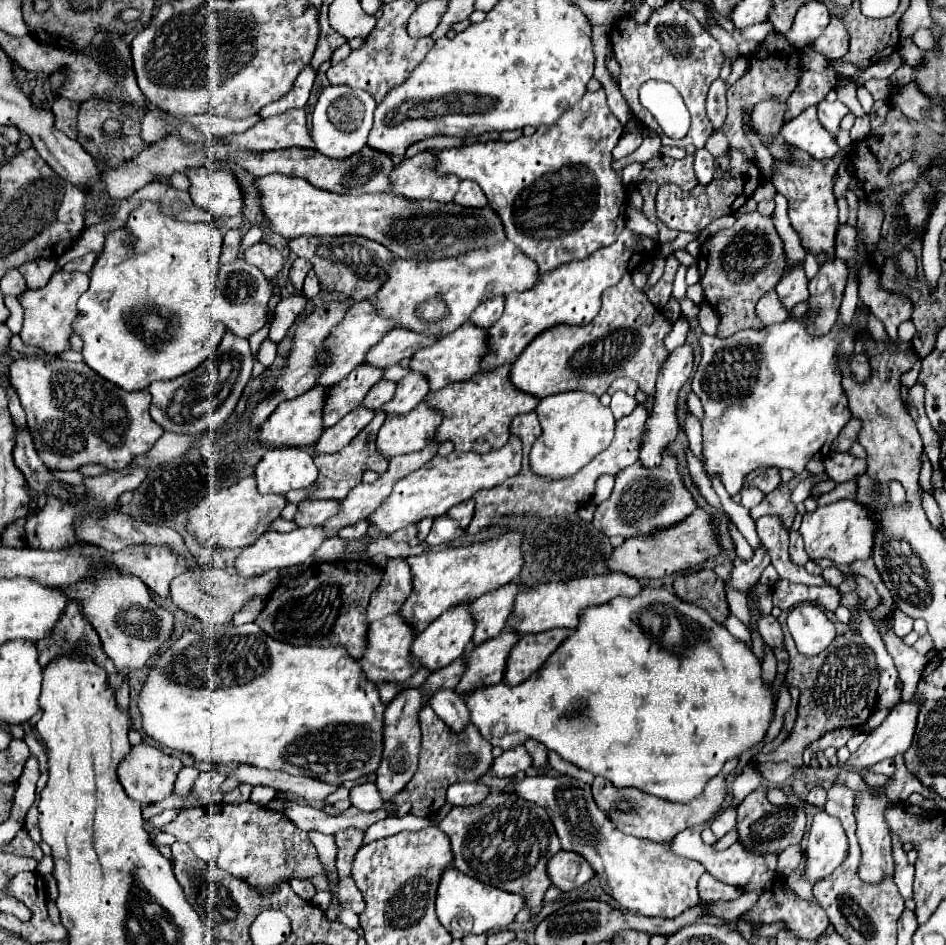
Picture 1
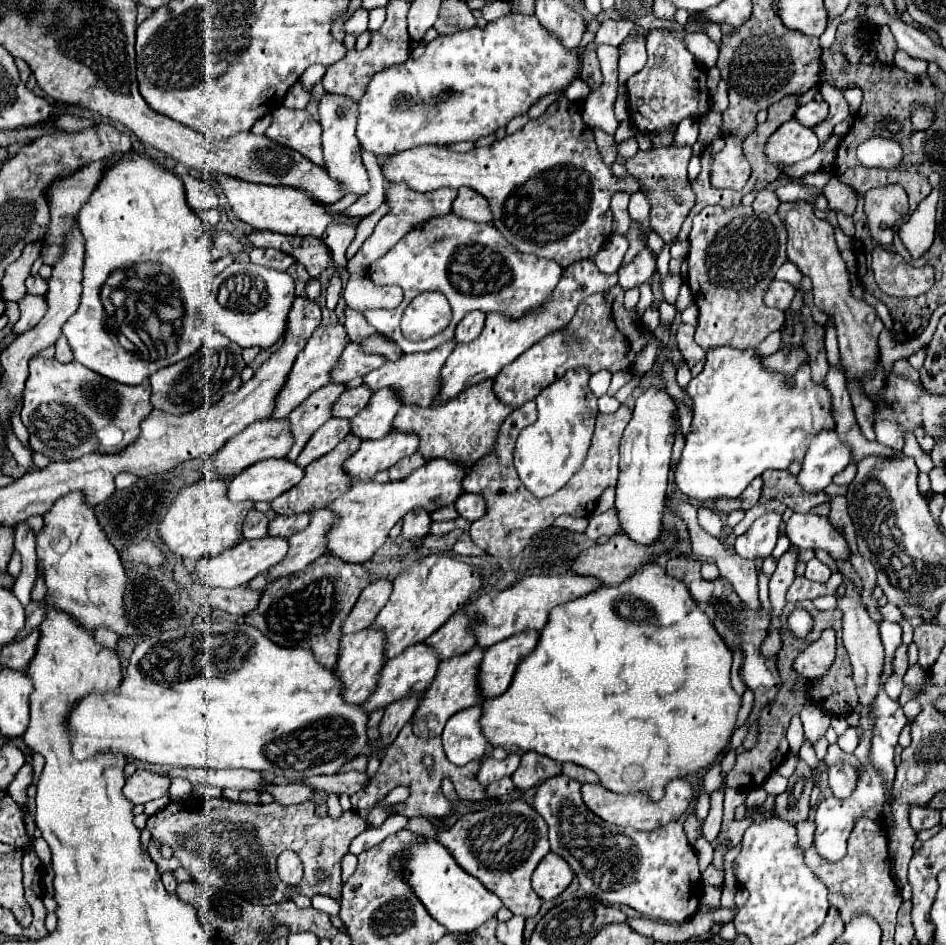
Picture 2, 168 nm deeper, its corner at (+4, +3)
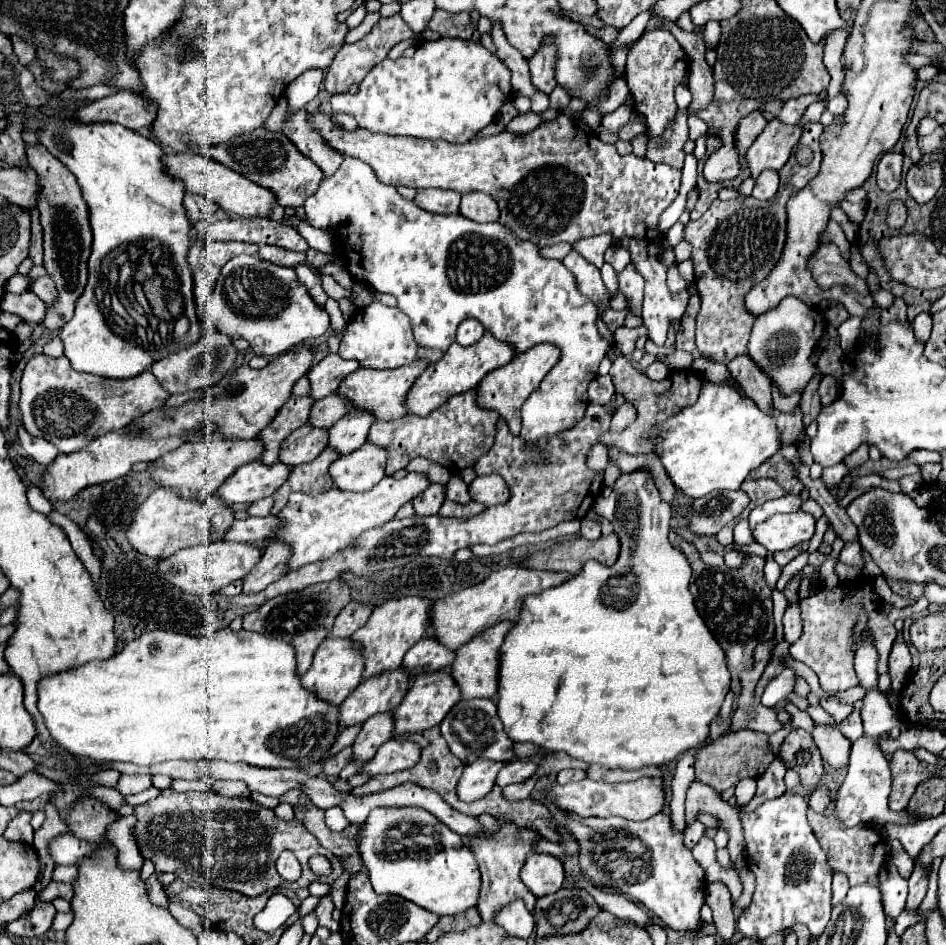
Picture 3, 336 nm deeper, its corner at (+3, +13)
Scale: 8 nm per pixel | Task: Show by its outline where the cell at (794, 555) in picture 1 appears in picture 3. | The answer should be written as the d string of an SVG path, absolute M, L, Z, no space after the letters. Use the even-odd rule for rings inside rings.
M773 640L759 644L755 648L755 656L753 656L755 658L753 668L741 672L741 676L739 676L741 692L739 692L737 706L735 706L733 716L731 716L729 732L741 730L741 728L751 728L751 730L757 730L757 732L773 734L779 728L783 728L777 722L775 711L772 708L763 706L759 700L755 700L755 686L757 686L757 682L759 682L765 666L767 666L771 646L773 646Z

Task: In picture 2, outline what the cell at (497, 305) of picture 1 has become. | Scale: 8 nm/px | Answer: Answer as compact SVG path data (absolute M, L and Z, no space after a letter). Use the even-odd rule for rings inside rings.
M472 312L472 314L466 314L466 318L460 322L460 326L456 328L456 340L458 342L472 342L484 328L484 320L486 320L486 314L484 312Z

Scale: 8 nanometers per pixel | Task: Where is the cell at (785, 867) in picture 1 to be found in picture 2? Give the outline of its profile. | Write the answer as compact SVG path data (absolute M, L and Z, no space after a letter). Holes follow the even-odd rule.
M806 820L802 822L798 828L798 848L802 852L806 852L810 846L812 846L812 838L814 838L814 822L812 820Z

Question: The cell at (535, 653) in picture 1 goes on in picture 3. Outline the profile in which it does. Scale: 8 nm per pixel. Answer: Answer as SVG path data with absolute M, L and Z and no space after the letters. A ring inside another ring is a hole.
M499 622L485 632L473 636L469 644L463 644L455 650L455 660L451 664L451 676L457 680L457 686L461 690L461 700L469 698L493 698L497 694L497 672L499 672L499 646L505 640L507 630L511 628L511 622Z

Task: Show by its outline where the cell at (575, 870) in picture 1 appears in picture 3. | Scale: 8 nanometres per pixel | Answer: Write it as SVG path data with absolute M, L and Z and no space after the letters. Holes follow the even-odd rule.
M533 852L521 868L521 880L537 898L557 892L563 884L563 864L549 854Z

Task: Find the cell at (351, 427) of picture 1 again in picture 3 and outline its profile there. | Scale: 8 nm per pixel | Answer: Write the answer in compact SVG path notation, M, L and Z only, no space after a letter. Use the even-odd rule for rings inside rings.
M301 426L297 428L297 432L293 432L285 444L281 444L281 464L289 464L289 468L305 464L315 460L323 450L327 448L327 430L319 430L319 428L311 428L311 426Z

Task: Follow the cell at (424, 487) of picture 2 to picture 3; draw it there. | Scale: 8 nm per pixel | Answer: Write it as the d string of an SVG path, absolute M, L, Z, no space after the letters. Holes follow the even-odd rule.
M409 472L403 480L395 480L385 476L377 486L373 486L367 492L341 492L337 488L331 488L329 492L311 496L293 492L289 496L287 506L281 510L281 532L273 536L273 540L285 542L293 554L287 560L287 572L301 568L311 562L327 560L341 552L345 546L353 544L365 530L381 526L395 518L397 510L413 500L417 494L421 494L429 486L429 480L425 474Z

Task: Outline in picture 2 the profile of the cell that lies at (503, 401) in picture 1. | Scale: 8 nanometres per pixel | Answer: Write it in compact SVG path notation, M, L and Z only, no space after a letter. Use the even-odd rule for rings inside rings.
M478 382L468 390L462 390L456 398L436 406L402 406L394 418L392 430L416 432L420 436L418 452L426 458L448 458L458 462L476 462L492 452L496 444L496 430L504 418L512 414L512 406L500 402L494 394L494 382Z

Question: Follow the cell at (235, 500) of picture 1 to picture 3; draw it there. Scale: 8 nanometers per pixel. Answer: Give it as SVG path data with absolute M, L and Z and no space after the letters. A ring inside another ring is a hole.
M153 490L145 502L135 510L135 516L131 524L125 530L125 536L139 554L149 558L165 558L173 552L197 544L209 544L221 540L225 530L233 524L233 512L229 506L223 506L223 502L215 496L209 496L209 500L183 500L175 492L169 490Z

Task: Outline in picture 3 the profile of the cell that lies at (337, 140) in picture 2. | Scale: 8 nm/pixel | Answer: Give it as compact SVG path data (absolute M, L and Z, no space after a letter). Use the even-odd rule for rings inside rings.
M345 156L337 174L319 184L317 192L305 200L303 210L307 224L325 230L337 246L341 244L341 254L347 260L345 268L353 280L367 282L373 290L393 294L399 300L397 306L411 318L417 344L445 352L449 344L455 342L457 326L467 318L475 318L497 340L511 344L515 355L540 343L555 344L561 350L561 358L551 374L543 378L539 390L533 392L521 408L521 438L537 442L539 438L573 428L583 418L587 386L597 376L599 362L609 350L609 342L599 336L599 310L595 302L579 292L575 276L559 260L539 256L535 244L517 240L517 236L499 222L477 224L461 214L445 216L423 210L415 202L399 196L397 188L381 184L369 164L351 156Z

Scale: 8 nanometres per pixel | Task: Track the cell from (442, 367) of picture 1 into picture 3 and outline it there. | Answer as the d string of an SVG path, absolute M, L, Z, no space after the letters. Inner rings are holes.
M417 360L409 366L401 366L395 370L371 370L371 368L359 368L345 376L341 386L337 388L339 396L351 402L357 410L367 410L375 416L375 420L397 420L405 416L405 396L417 376L427 368L425 360Z

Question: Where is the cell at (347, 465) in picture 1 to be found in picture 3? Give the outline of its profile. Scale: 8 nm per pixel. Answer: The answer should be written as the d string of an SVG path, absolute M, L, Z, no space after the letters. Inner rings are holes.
M325 448L313 462L295 466L289 472L289 480L285 480L285 484L281 488L277 488L277 492L273 494L273 508L271 514L279 514L281 508L287 504L287 498L291 492L303 492L303 494L321 494L327 492L329 488L333 488L333 482L329 478L329 464L335 462L339 456L337 452L333 452L331 448Z

